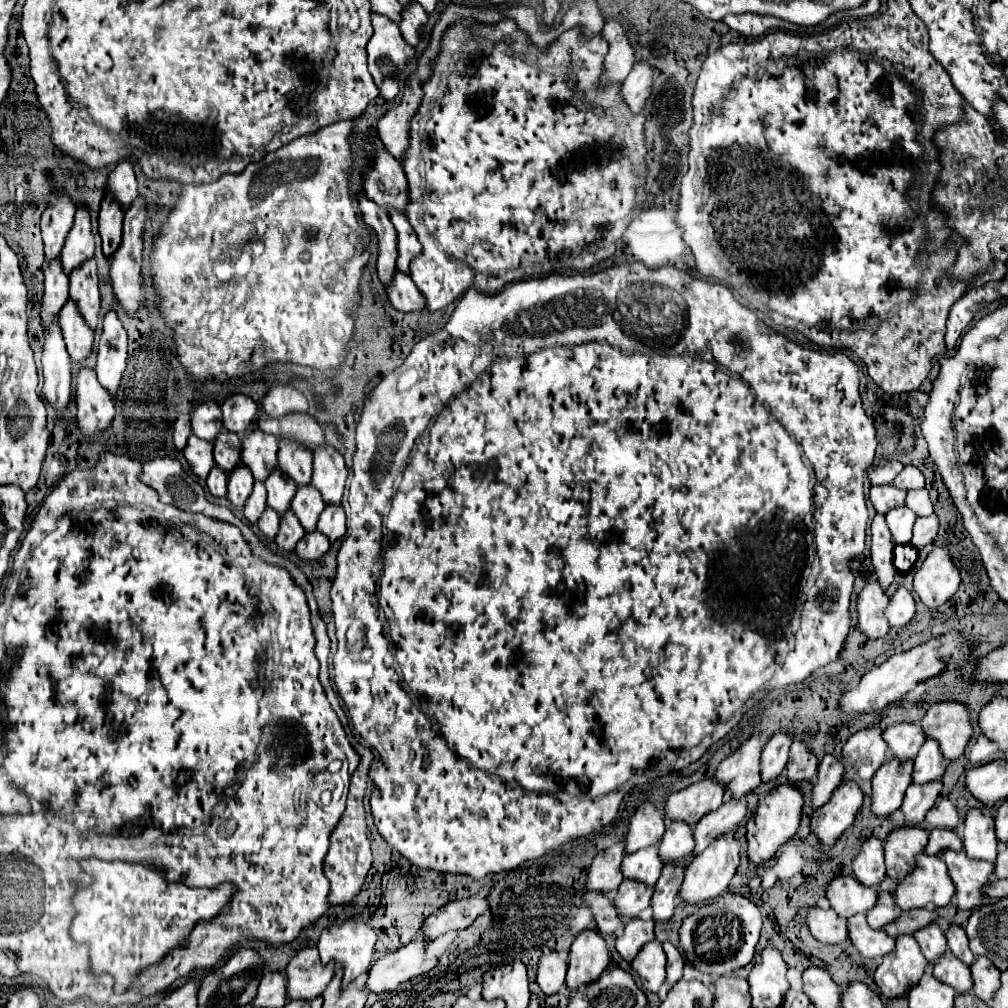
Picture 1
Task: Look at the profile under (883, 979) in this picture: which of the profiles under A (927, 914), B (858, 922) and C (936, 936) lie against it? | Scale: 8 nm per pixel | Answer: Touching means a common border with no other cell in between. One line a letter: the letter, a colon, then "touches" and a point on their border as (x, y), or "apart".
A: touches (904, 934)
B: touches (891, 952)
C: touches (921, 951)

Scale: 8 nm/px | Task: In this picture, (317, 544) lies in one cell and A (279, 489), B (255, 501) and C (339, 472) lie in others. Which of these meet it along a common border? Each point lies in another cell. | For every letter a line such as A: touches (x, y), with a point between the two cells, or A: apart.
A: apart
B: apart
C: apart

